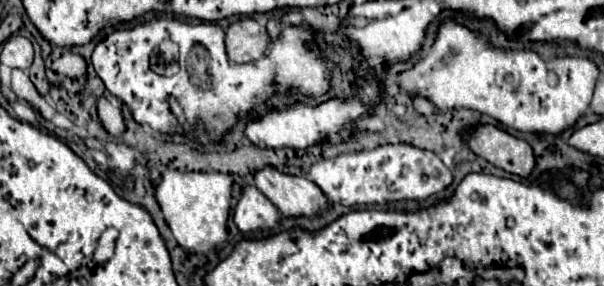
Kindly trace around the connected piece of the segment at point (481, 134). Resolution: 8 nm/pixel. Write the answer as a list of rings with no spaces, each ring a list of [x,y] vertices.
[[[486,124],[472,130],[468,136],[468,146],[480,158],[520,178],[530,178],[534,172],[536,160],[530,144],[506,134],[496,126]]]

